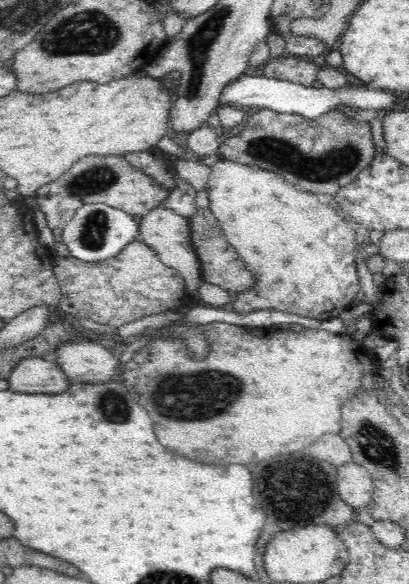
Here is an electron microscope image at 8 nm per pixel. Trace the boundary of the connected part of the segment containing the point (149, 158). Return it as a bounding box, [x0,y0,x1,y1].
[122,147,176,192]

